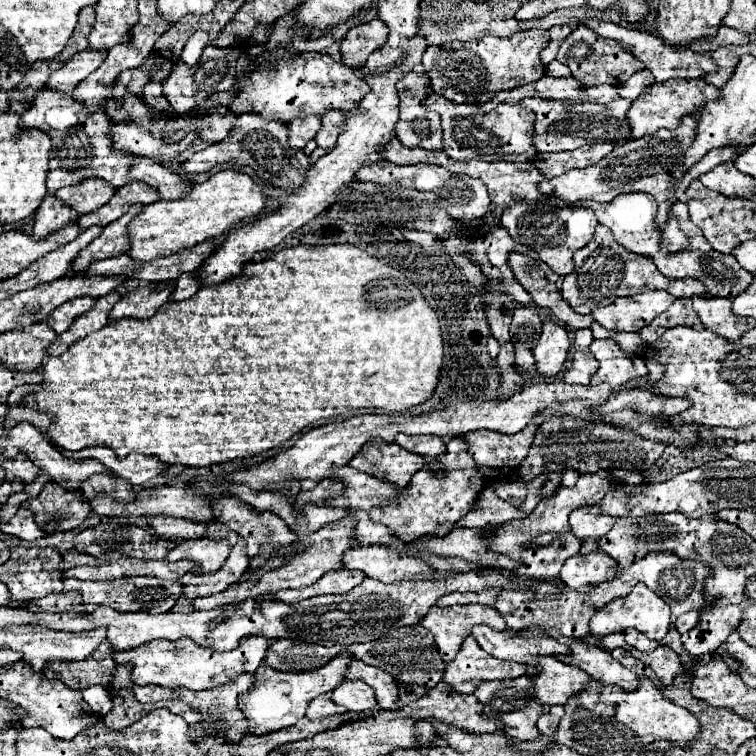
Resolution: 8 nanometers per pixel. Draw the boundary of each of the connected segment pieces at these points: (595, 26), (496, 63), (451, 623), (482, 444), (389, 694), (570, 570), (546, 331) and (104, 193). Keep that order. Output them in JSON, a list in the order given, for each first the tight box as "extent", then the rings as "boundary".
[{"extent":[579,19,717,81],"boundary":[[[585,19],[585,21],[579,21],[579,25],[585,25],[585,27],[591,27],[593,31],[597,31],[603,39],[613,39],[617,41],[621,47],[633,51],[641,63],[653,73],[655,81],[667,81],[667,79],[697,79],[697,77],[703,77],[707,73],[713,73],[717,71],[717,65],[711,61],[709,55],[705,53],[695,53],[687,47],[671,47],[667,45],[661,37],[655,37],[647,31],[639,31],[639,29],[625,29],[625,27],[619,27],[615,23],[609,23],[609,21],[599,21],[599,19]]]},{"extent":[423,29,549,105],"boundary":[[[539,29],[519,31],[511,37],[483,37],[469,43],[447,43],[443,47],[427,47],[423,53],[423,69],[431,79],[431,87],[437,95],[455,103],[483,105],[503,89],[515,89],[545,75],[545,65],[539,53],[547,47],[549,33]]]},{"extent":[421,605,505,663],"boundary":[[[433,605],[427,611],[427,617],[423,617],[421,621],[421,625],[435,635],[437,649],[445,663],[457,655],[463,639],[471,633],[471,627],[479,623],[491,625],[497,631],[505,629],[505,623],[499,617],[499,613],[493,607],[483,605]]]},{"extent":[463,415,539,481],"boundary":[[[535,415],[523,431],[513,435],[501,435],[497,431],[483,429],[463,435],[469,445],[469,455],[489,481],[504,478],[509,471],[521,465],[521,461],[527,457],[529,445],[533,443],[537,419],[539,415]]]},{"extent":[347,659,399,709],"boundary":[[[359,659],[351,661],[351,667],[347,669],[347,679],[361,679],[367,685],[373,687],[375,697],[377,697],[377,705],[379,709],[395,709],[397,707],[397,699],[399,699],[399,685],[397,681],[385,673],[379,667],[367,665]]]},{"extent":[561,549,619,591],"boundary":[[[595,549],[587,555],[573,555],[563,563],[561,579],[577,591],[585,591],[591,585],[597,585],[601,581],[607,581],[615,577],[619,571],[615,569],[615,561],[611,561],[605,551]]]},{"extent":[533,315,569,375],"boundary":[[[545,315],[543,319],[543,331],[541,337],[533,349],[537,371],[541,375],[555,375],[563,369],[563,363],[567,361],[569,351],[569,333],[565,327],[561,327],[553,317]]]},{"extent":[55,177,115,213],"boundary":[[[91,177],[91,179],[83,179],[77,185],[69,185],[55,191],[55,197],[67,203],[67,207],[71,207],[77,213],[91,213],[101,205],[105,205],[113,193],[115,187],[109,187],[107,183],[103,183],[103,179]]]}]

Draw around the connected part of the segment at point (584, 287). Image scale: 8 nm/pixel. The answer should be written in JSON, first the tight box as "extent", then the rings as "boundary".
{"extent":[561,225,707,315],"boundary":[[[603,225],[597,227],[595,237],[589,241],[589,245],[579,249],[573,255],[573,259],[575,259],[575,271],[563,277],[561,295],[569,303],[569,307],[581,315],[591,313],[595,307],[603,307],[603,305],[611,303],[615,297],[631,297],[631,295],[643,293],[647,289],[665,289],[673,297],[707,295],[707,289],[703,287],[701,281],[697,281],[693,277],[669,279],[661,271],[657,271],[651,257],[629,253],[623,247],[619,247],[615,243],[611,231],[607,231],[607,227],[603,227]]]}

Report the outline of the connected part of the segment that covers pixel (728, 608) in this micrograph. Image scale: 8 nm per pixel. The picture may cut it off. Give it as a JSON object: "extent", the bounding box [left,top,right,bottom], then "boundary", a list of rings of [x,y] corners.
{"extent":[681,603,747,657],"boundary":[[[747,603],[719,605],[713,609],[711,607],[703,609],[697,627],[693,627],[689,633],[681,635],[683,647],[693,657],[713,653],[731,635],[731,631],[737,629],[737,623],[741,621],[741,615],[745,613],[745,607],[747,607]]]}

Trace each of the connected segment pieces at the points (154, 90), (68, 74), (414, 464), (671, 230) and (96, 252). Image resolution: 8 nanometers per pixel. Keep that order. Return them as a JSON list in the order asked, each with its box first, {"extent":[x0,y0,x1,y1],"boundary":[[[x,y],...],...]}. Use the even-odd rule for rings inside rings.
[{"extent":[143,81,167,111],"boundary":[[[151,81],[147,83],[147,87],[143,87],[143,99],[157,111],[167,111],[167,99],[163,97],[163,91],[161,91],[161,83],[157,81]]]},{"extent":[45,49,107,93],"boundary":[[[107,49],[79,51],[59,71],[55,71],[55,75],[51,75],[45,87],[71,93],[85,77],[89,77],[103,63],[103,59],[107,59]]]},{"extent":[349,443,423,487],"boundary":[[[365,443],[349,463],[349,467],[359,469],[377,479],[387,479],[399,487],[407,487],[411,475],[419,471],[423,459],[411,451],[405,451],[397,443]]]},{"extent":[663,215,687,251],"boundary":[[[671,215],[671,219],[667,221],[663,239],[665,239],[665,245],[667,245],[671,251],[679,251],[679,249],[687,247],[687,237],[685,237],[685,233],[679,229],[679,225],[677,225],[677,221],[675,221],[673,215]]]},{"extent":[71,205,143,271],"boundary":[[[131,205],[131,209],[117,219],[115,223],[109,223],[103,233],[93,239],[73,261],[71,269],[73,271],[81,271],[83,267],[87,267],[87,263],[95,261],[95,259],[107,259],[107,257],[115,257],[121,255],[129,249],[129,235],[127,235],[127,227],[129,223],[141,213],[143,205]]]}]

